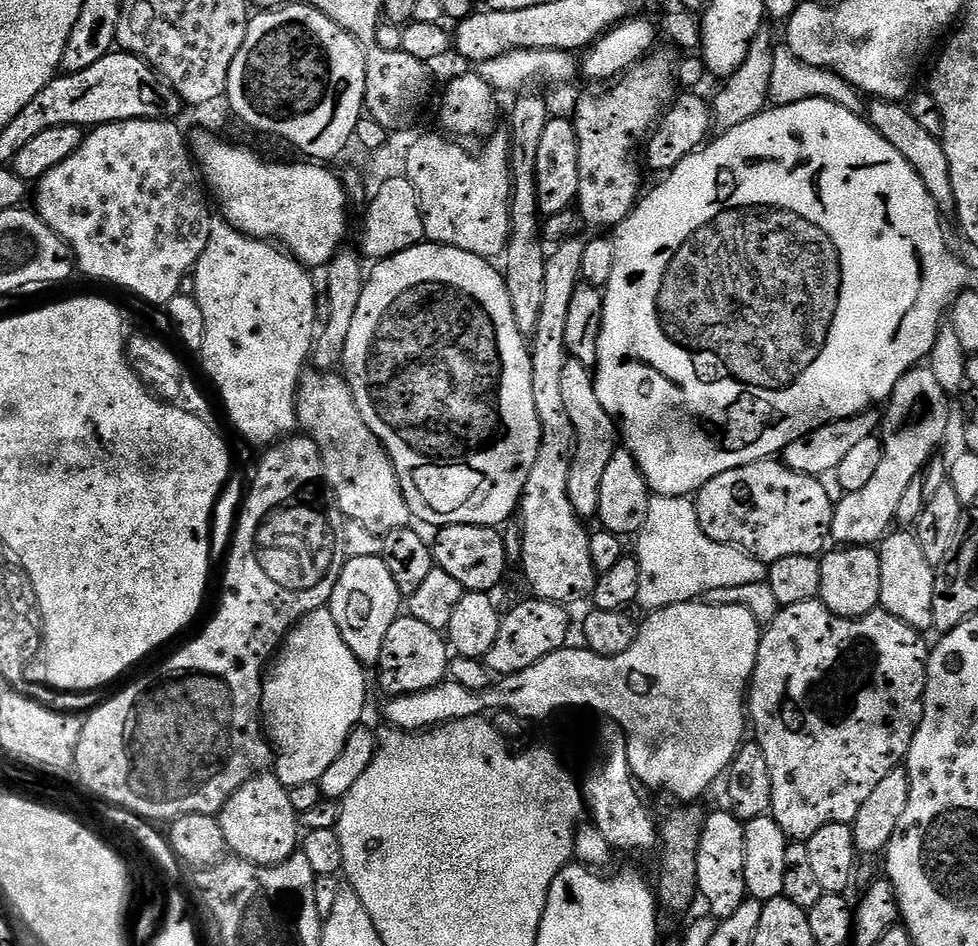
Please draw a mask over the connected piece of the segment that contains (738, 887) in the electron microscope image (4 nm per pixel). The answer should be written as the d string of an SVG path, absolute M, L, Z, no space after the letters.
M709 811L704 817L704 829L698 842L698 862L696 886L702 900L708 903L710 911L717 921L730 918L738 906L748 896L746 886L746 838L744 837L745 821L733 816L731 811Z

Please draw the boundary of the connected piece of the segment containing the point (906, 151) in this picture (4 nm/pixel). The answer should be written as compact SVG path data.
M873 99L867 105L866 119L875 132L882 134L882 138L886 138L886 142L890 142L890 146L894 146L894 150L898 150L898 154L902 154L902 158L906 158L910 166L914 166L918 178L922 178L922 186L926 186L926 190L940 207L941 213L955 213L954 194L950 187L950 166L946 162L944 147L940 145L940 137L930 134L914 118L909 105L904 102Z

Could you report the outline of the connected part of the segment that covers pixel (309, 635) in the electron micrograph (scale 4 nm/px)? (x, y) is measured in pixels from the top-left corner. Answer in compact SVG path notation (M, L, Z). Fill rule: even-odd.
M325 606L301 616L291 632L288 633L282 645L282 650L277 651L270 667L264 673L264 689L260 699L260 711L266 735L274 749L274 774L290 790L302 787L304 784L315 784L320 781L322 774L326 774L326 770L330 770L334 758L338 758L338 754L342 754L342 746L346 746L348 735L363 721L360 719L364 716L364 703L368 700L368 676L364 672L367 672L365 665L361 664L360 659L350 650L350 646L346 646L346 642L338 630L338 622L334 622L331 607Z

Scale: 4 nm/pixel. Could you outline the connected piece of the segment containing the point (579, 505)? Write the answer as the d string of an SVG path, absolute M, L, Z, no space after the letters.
M571 358L566 362L566 366L562 366L562 406L576 435L576 451L572 454L568 475L570 506L574 506L581 518L592 518L598 510L598 490L602 488L602 473L605 472L606 466L610 466L610 458L618 447L618 425L613 416L598 402L593 369L582 366L582 362Z

